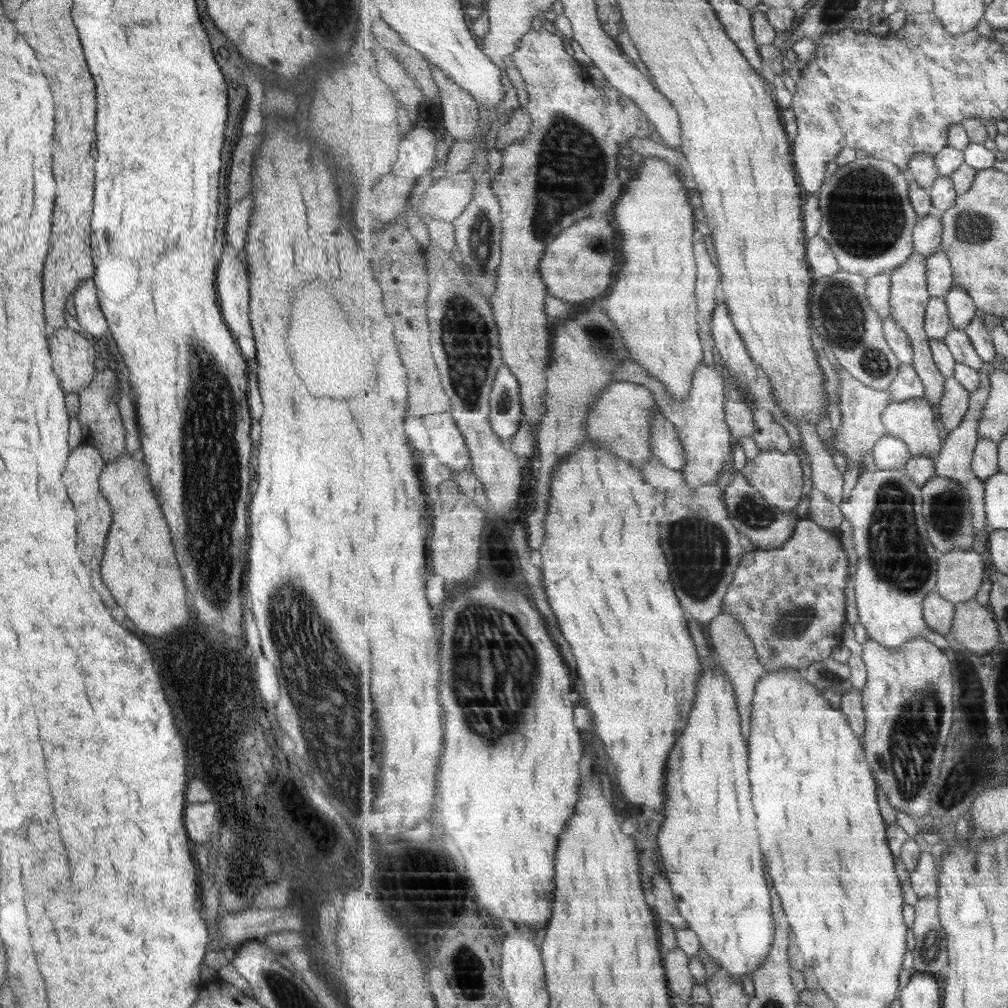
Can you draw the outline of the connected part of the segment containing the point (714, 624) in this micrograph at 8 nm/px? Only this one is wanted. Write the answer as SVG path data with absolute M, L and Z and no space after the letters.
M722 612L705 627L709 632L710 642L712 643L719 664L723 665L723 668L733 681L738 709L742 715L742 733L748 742L751 736L751 715L753 712L756 684L762 676L768 673L768 670L759 660L755 643L751 640L742 622L736 616Z

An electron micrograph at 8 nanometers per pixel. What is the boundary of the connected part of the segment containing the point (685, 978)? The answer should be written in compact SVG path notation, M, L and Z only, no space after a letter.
M677 947L664 957L667 967L667 978L674 996L684 1001L691 1000L692 990L696 985L695 977L689 968L690 956Z

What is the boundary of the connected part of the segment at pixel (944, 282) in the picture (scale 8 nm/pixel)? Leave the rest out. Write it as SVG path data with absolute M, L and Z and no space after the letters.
M943 250L928 258L927 278L930 297L933 298L946 298L955 287L954 270L949 255Z

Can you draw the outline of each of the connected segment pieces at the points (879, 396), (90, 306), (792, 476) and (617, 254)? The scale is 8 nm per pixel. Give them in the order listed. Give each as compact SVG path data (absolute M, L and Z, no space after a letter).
M840 364L838 366L840 377L840 407L838 409L843 417L843 422L832 446L842 454L845 460L852 458L861 461L865 458L865 454L872 453L875 444L881 441L884 435L887 435L882 416L893 400L889 390L877 390L875 387L867 386L858 378L851 376Z
M86 278L76 288L73 295L76 321L80 332L89 333L92 337L99 338L107 332L107 324L99 309L96 288L91 278Z
M762 450L759 456L748 460L743 468L744 475L750 483L761 491L761 494L772 505L777 506L783 512L794 511L805 496L803 495L803 468L801 460L793 451L785 454L779 450Z
M587 217L585 220L577 221L573 226L568 226L559 232L559 236L547 245L546 252L542 258L542 279L546 282L550 296L567 300L576 305L585 301L597 299L607 295L611 286L615 283L616 269L621 262L622 239L616 228L613 228L605 217Z

